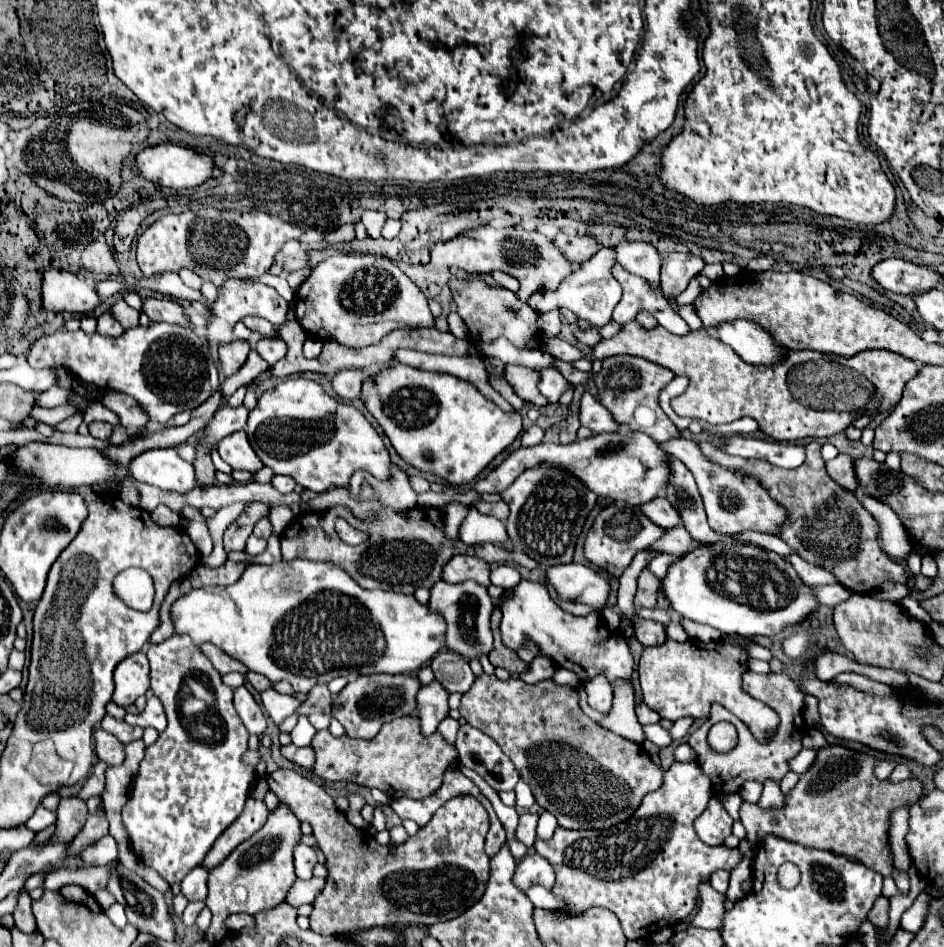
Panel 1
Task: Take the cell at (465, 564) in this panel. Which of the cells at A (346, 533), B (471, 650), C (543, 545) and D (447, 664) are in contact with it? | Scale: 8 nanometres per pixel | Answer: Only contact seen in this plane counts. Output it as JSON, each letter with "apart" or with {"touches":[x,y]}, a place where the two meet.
{"A":"apart","B":{"touches":[464,581]},"C":"apart","D":"apart"}

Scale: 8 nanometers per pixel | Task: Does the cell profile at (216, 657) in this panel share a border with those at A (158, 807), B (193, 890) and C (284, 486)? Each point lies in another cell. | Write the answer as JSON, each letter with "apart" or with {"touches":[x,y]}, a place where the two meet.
{"A":{"touches":[209,661]},"B":"apart","C":"apart"}

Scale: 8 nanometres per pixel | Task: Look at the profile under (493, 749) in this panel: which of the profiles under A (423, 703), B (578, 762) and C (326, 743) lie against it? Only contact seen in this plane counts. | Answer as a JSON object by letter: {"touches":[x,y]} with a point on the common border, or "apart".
{"A":"apart","B":{"touches":[498,746]},"C":{"touches":[457,751]}}

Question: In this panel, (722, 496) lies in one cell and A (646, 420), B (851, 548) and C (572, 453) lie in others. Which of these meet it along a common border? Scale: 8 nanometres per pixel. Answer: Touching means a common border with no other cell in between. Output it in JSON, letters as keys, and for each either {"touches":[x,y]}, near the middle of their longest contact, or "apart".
{"A":{"touches":[669,440]},"B":{"touches":[752,476]},"C":{"touches":[662,451]}}

